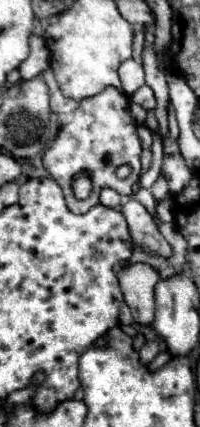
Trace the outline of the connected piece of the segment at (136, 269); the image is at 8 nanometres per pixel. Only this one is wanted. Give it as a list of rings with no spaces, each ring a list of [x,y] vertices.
[[[132,264],[120,270],[118,278],[132,318],[138,324],[150,326],[154,320],[154,286],[158,282],[158,272],[148,264]]]

